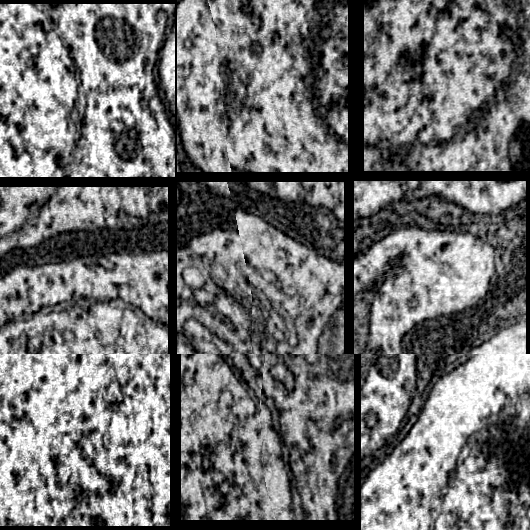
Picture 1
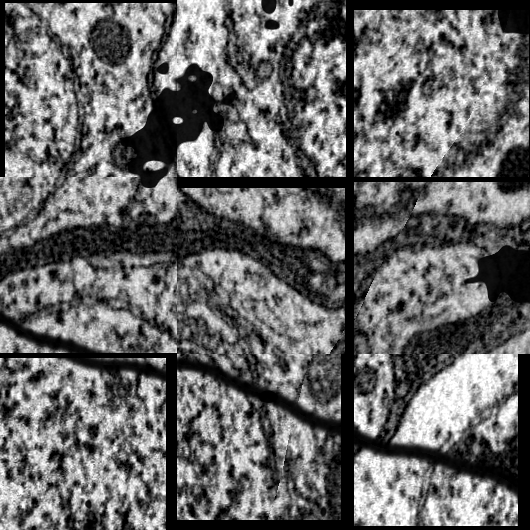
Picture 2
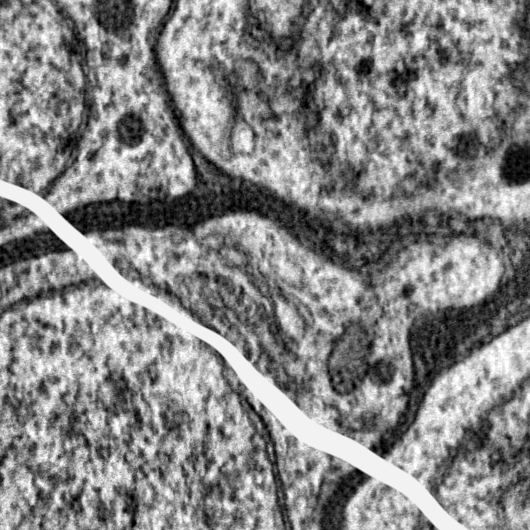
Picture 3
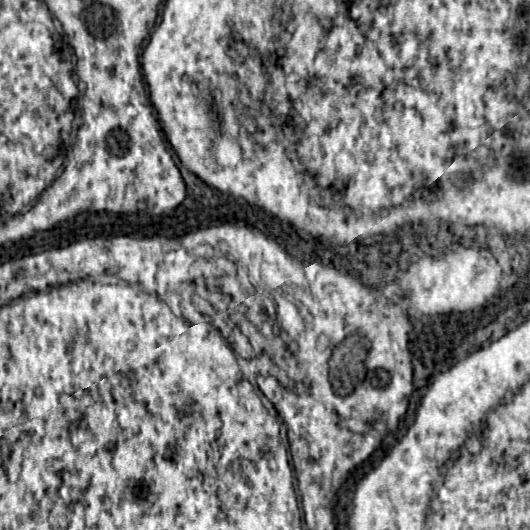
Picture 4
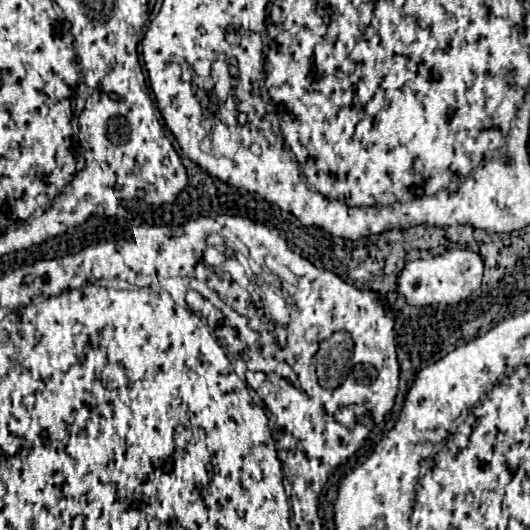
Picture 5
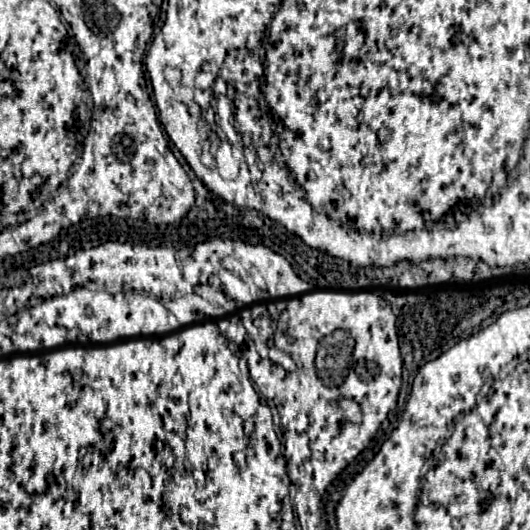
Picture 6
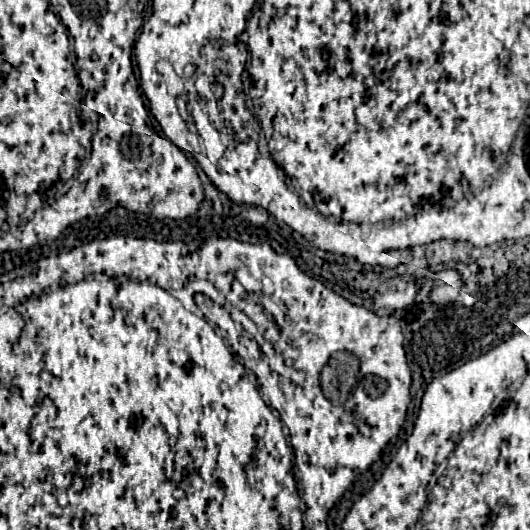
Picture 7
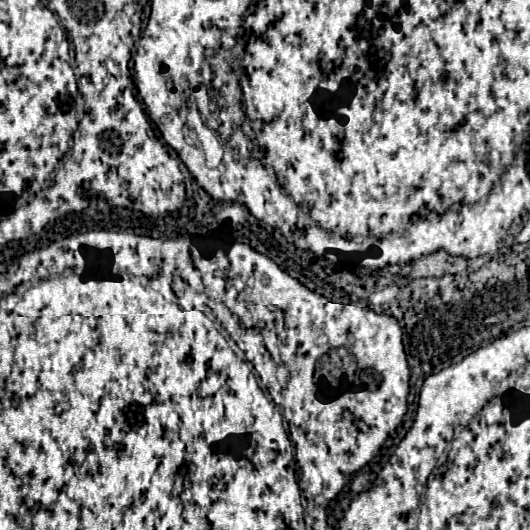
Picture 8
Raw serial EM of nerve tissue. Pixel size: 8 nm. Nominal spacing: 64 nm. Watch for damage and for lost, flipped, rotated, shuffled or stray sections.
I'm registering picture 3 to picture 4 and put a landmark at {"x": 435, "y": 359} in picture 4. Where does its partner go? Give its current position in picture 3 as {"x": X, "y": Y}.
{"x": 435, "y": 354}

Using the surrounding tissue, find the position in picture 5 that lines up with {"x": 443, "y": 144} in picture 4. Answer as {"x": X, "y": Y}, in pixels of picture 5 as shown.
{"x": 443, "y": 131}

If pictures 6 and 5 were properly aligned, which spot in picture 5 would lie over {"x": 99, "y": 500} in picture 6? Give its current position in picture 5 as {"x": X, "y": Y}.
{"x": 106, "y": 519}

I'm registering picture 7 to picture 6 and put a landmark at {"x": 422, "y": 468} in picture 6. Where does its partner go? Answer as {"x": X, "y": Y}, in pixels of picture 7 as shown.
{"x": 432, "y": 481}

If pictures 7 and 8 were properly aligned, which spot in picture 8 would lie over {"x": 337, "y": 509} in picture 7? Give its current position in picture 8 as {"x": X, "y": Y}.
{"x": 337, "y": 504}

